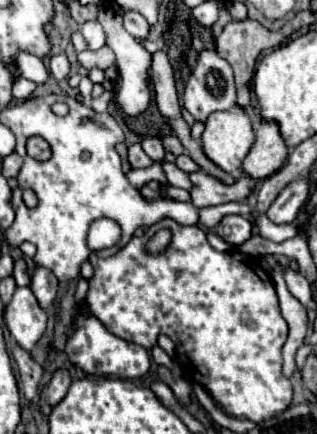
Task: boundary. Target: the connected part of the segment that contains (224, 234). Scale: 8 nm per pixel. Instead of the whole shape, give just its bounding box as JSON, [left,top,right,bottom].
[216,215,252,247]

